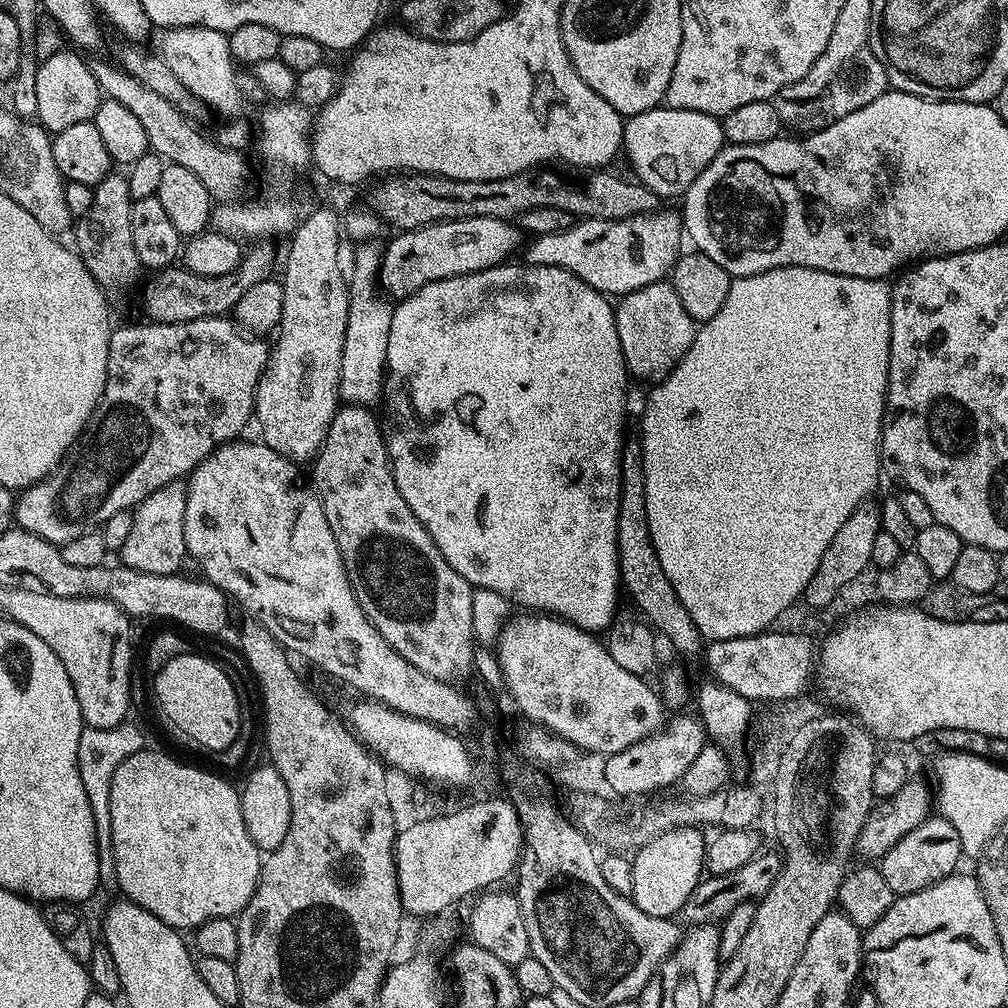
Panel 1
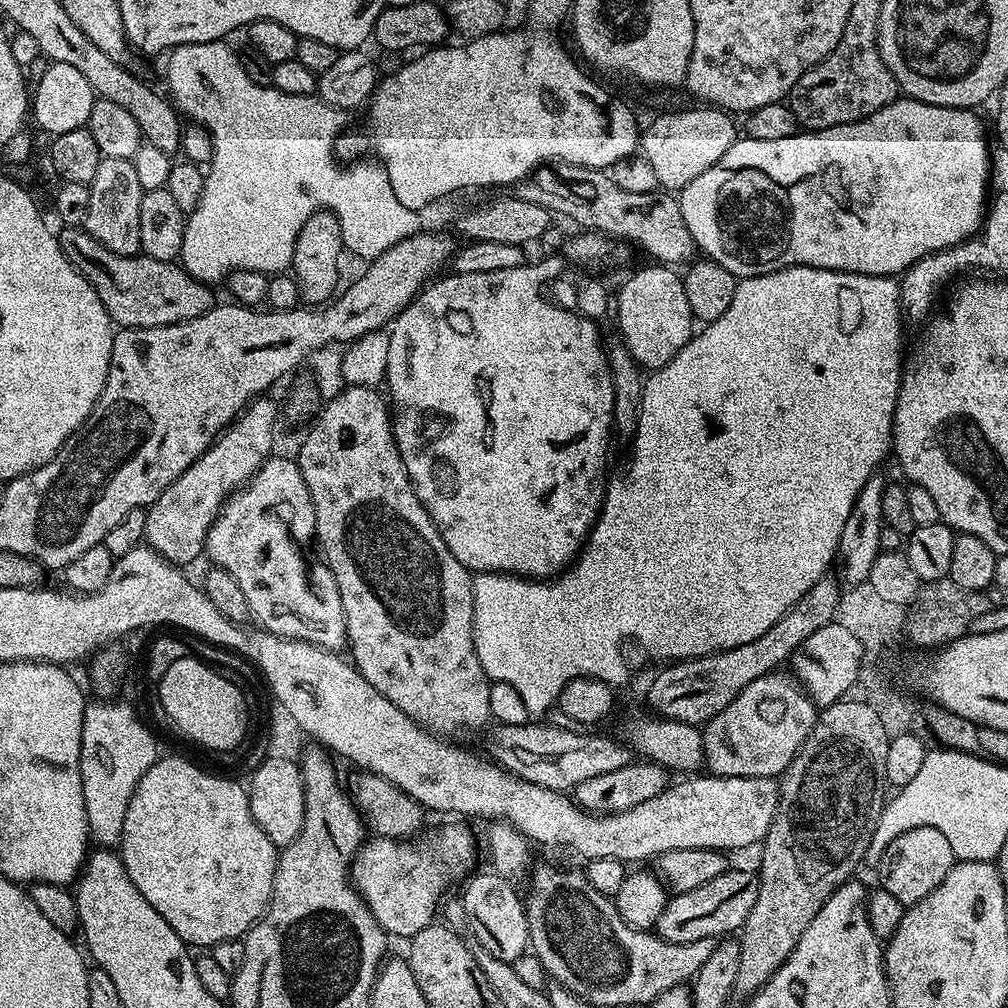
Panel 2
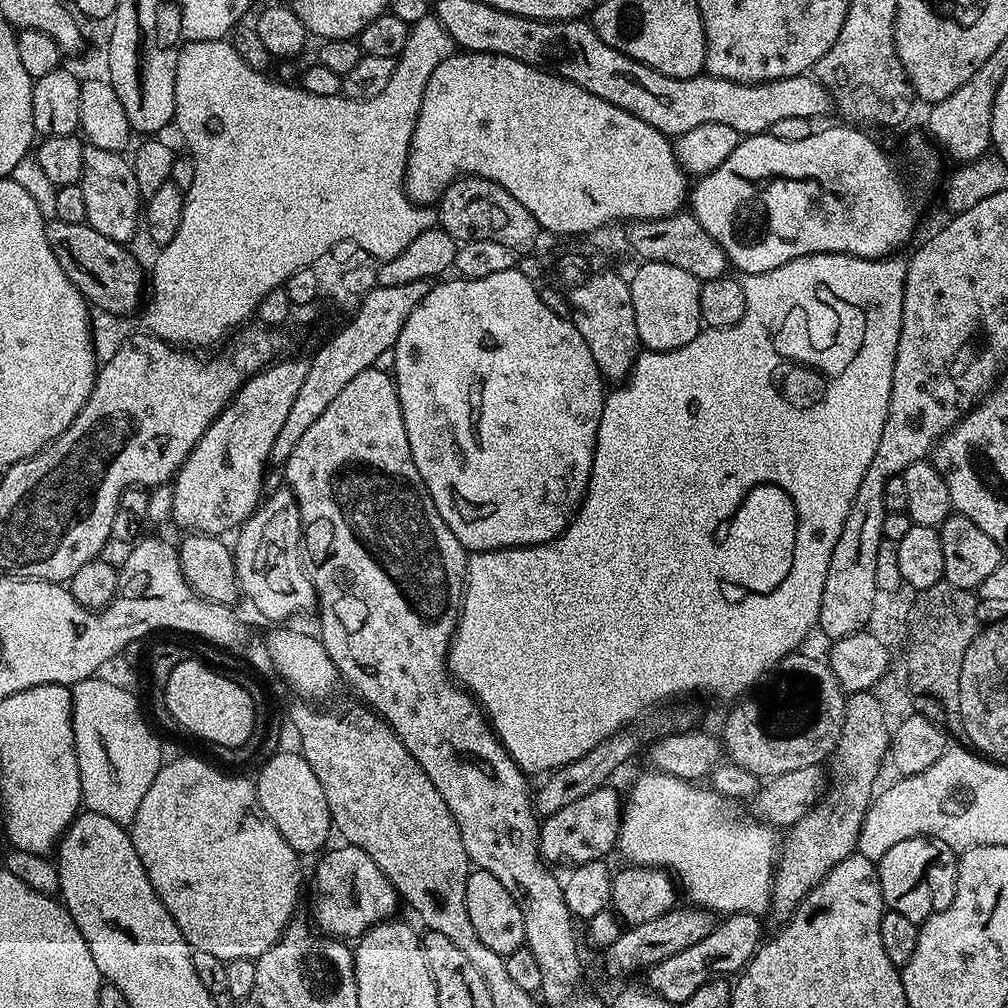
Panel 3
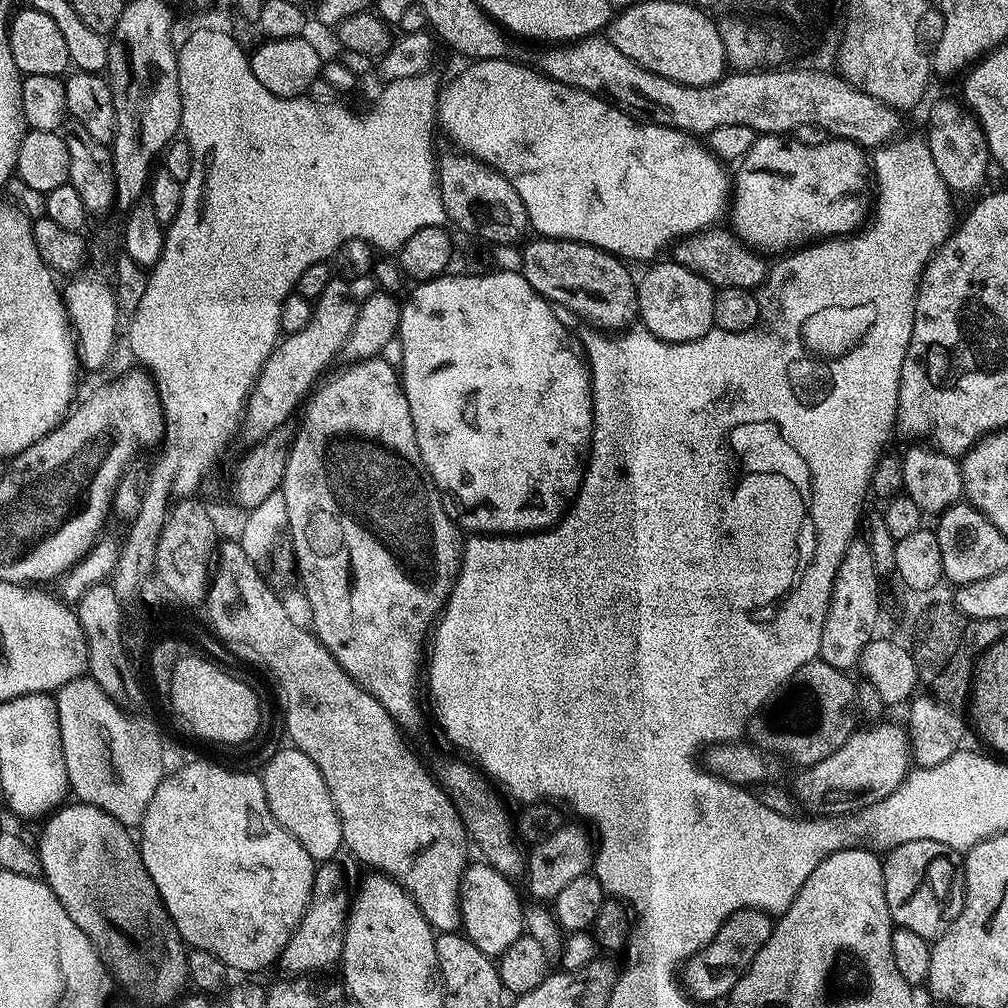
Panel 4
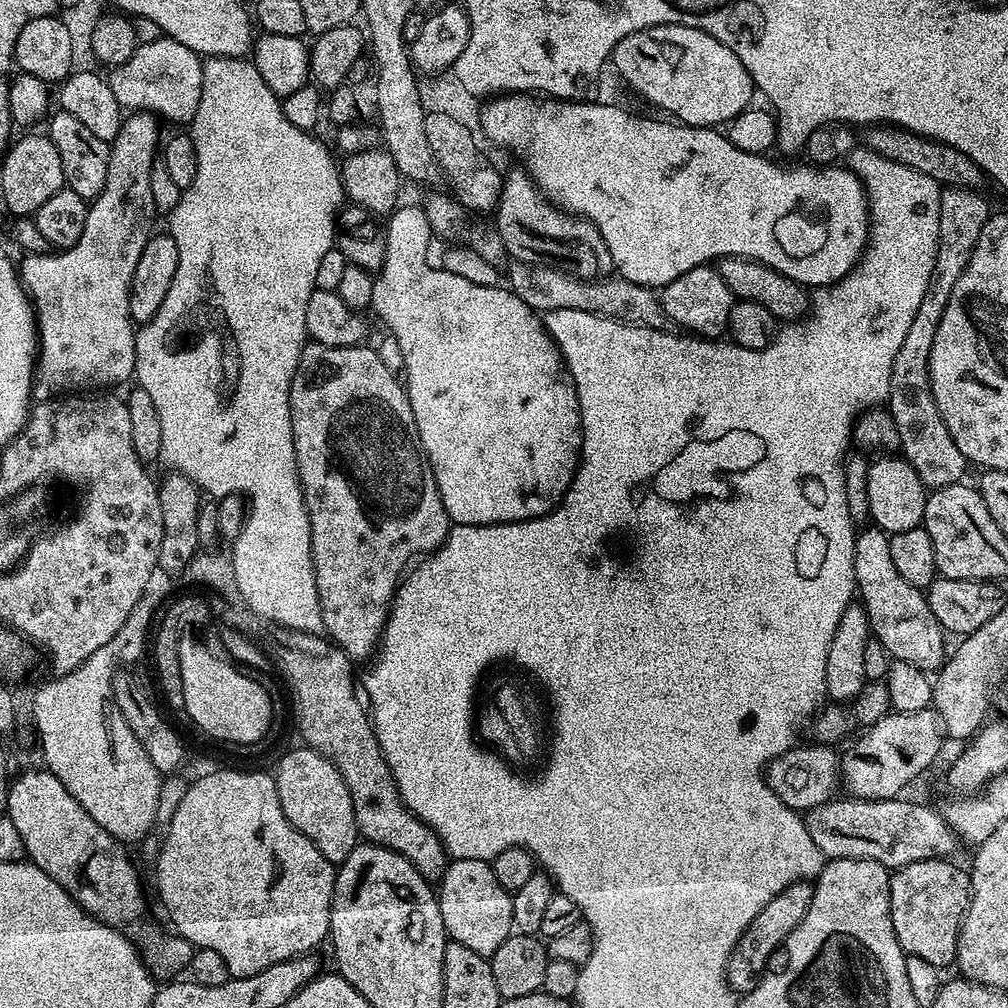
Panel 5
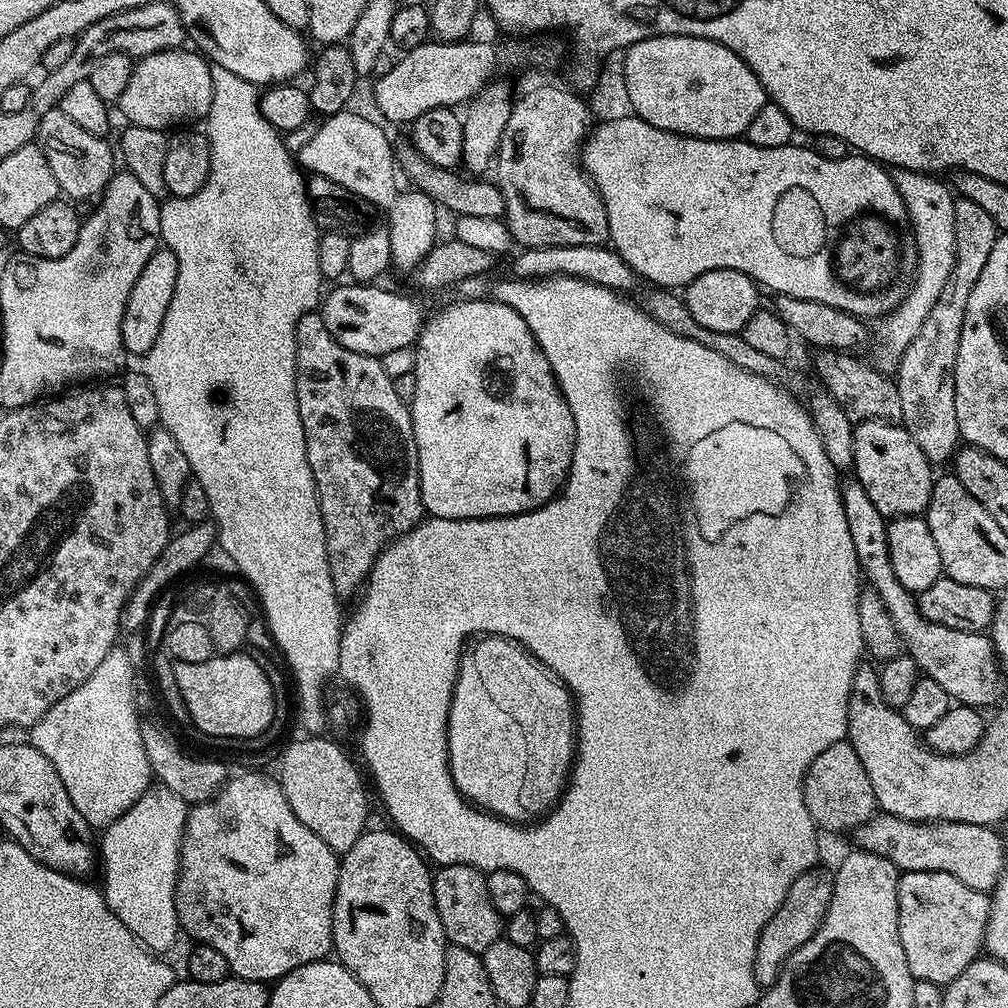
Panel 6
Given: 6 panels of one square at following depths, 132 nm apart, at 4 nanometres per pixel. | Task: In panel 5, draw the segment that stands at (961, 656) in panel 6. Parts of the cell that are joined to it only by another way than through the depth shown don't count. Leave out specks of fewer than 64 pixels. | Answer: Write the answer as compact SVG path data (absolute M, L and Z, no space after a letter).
M864 526L856 533L854 546L854 578L856 591L868 616L871 635L885 646L889 657L910 662L927 672L943 667L946 650L946 633L928 605L927 595L910 586L894 566L890 555L890 536L875 526Z

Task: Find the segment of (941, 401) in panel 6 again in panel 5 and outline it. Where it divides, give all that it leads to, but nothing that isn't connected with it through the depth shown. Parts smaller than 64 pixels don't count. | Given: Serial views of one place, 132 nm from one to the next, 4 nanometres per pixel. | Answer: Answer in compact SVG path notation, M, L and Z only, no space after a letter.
M948 186L941 191L938 250L934 270L930 274L930 286L926 286L926 294L922 294L922 306L918 306L918 314L914 314L910 330L906 330L906 339L898 350L898 358L894 358L890 394L886 401L886 411L894 418L894 426L898 426L899 451L903 459L914 466L918 478L922 478L924 487L929 490L961 483L965 479L964 471L970 468L962 450L954 446L954 438L950 438L946 422L942 422L942 414L934 402L928 371L930 346L934 346L938 322L942 322L942 314L946 310L946 302L950 302L954 284L958 278L962 278L962 272L978 246L978 234L982 234L982 226L986 226L990 215L988 204L980 195L979 191L971 188Z

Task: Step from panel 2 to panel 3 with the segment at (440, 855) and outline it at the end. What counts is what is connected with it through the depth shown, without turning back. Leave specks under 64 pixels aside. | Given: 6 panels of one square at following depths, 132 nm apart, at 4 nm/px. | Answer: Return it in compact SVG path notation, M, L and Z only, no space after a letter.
M346 843L339 847L329 847L316 864L316 873L312 876L311 919L323 935L359 938L369 928L397 915L398 897L395 886L384 877L382 870L378 870L374 858L370 858L366 850L358 850L353 844Z

